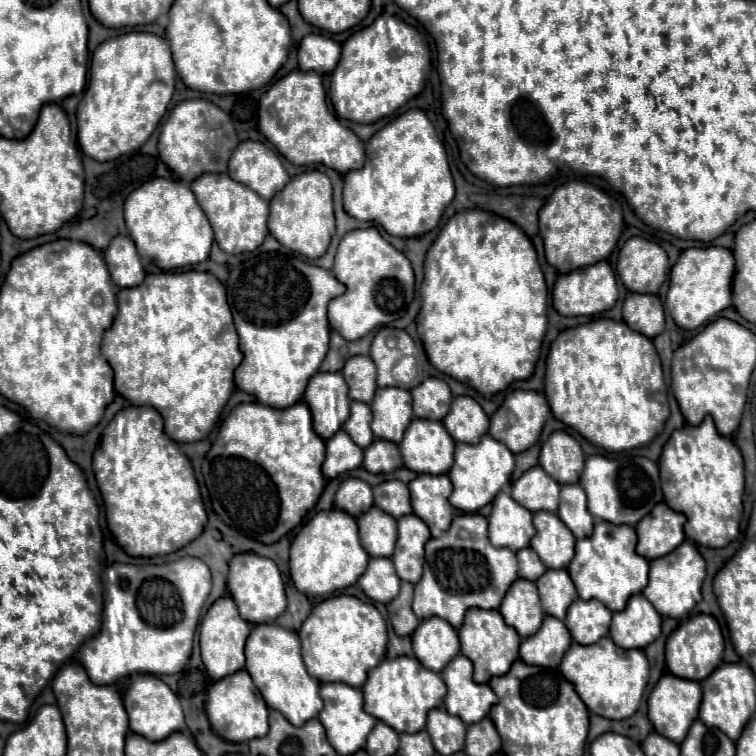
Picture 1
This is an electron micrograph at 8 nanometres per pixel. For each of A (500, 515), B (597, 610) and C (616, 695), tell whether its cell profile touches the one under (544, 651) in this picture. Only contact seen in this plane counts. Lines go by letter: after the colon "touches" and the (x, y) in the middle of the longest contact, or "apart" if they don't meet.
A: apart
B: touches (568, 630)
C: touches (564, 654)

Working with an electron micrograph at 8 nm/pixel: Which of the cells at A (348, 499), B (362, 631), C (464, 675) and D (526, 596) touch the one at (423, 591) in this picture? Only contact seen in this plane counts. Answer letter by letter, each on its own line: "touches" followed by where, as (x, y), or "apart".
A: apart
B: apart
C: apart
D: touches (506, 592)

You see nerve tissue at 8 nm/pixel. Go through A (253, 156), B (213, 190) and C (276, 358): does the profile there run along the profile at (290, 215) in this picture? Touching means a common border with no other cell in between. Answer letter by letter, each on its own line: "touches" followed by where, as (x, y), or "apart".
A: touches (280, 190)
B: touches (268, 218)
C: touches (296, 253)

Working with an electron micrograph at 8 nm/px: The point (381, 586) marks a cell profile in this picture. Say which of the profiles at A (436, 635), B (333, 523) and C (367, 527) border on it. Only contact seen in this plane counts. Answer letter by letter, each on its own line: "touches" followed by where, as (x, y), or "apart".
A: apart
B: touches (364, 572)
C: touches (381, 556)

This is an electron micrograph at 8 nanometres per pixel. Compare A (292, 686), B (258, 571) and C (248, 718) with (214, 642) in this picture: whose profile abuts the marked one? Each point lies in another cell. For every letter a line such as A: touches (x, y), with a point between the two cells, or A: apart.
A: touches (244, 646)
B: touches (238, 610)
C: touches (228, 673)

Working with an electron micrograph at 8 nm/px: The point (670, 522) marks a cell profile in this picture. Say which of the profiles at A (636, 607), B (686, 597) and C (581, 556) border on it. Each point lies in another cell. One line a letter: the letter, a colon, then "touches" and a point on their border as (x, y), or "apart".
A: apart
B: touches (668, 552)
C: touches (636, 544)

